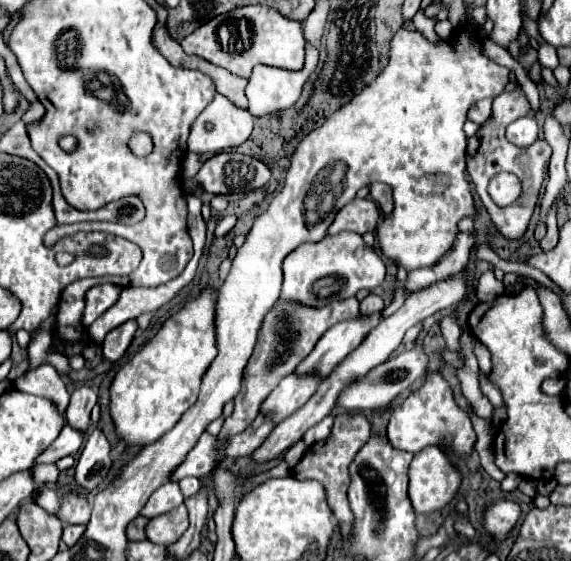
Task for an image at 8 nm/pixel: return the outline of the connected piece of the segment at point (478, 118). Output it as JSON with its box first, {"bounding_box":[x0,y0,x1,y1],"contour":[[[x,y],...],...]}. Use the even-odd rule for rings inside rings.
{"bounding_box":[467,98,493,124],"contour":[[[483,98],[483,100],[479,100],[477,104],[473,104],[473,106],[469,108],[467,118],[473,120],[473,122],[477,122],[477,124],[483,124],[483,122],[491,116],[491,102],[493,102],[493,98]]]}

